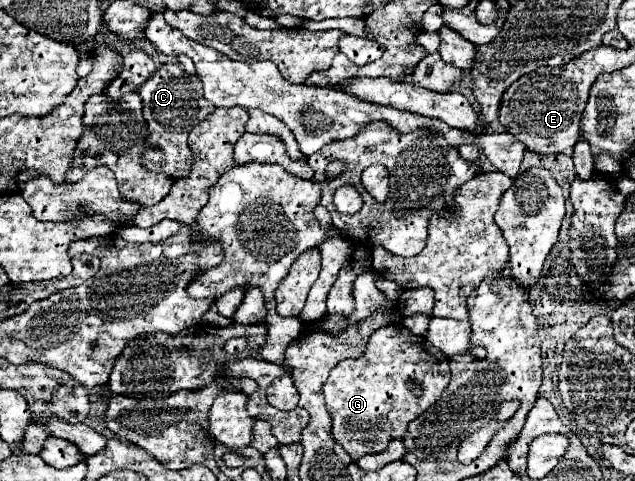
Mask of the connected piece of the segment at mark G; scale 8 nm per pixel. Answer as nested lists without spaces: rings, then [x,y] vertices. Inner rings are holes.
[[[402,324],[384,326],[370,336],[362,358],[340,362],[324,384],[326,408],[332,416],[332,436],[352,460],[384,452],[390,440],[404,438],[408,424],[424,414],[442,396],[448,384],[448,358],[438,348],[408,332]],[[410,378],[422,384],[424,392],[420,396],[408,392]]]

